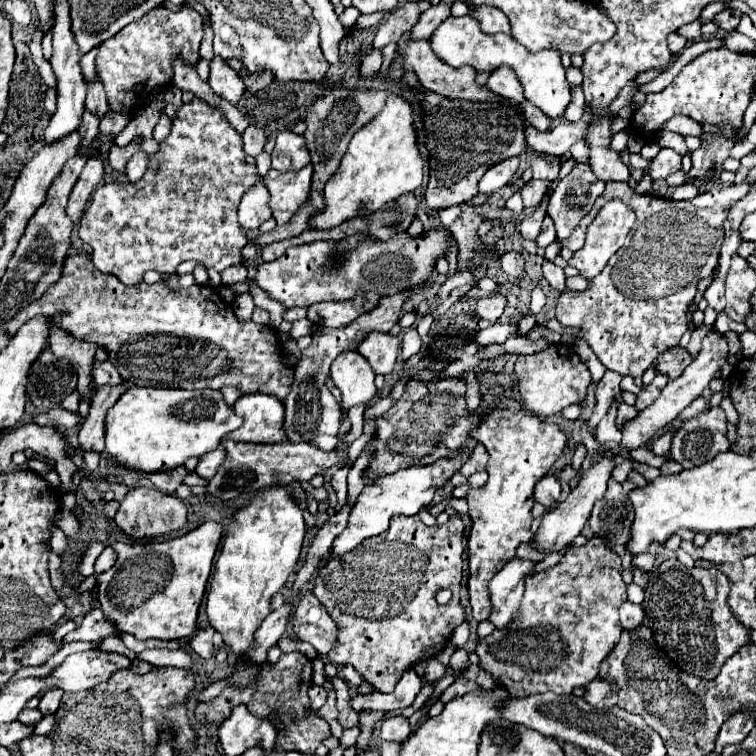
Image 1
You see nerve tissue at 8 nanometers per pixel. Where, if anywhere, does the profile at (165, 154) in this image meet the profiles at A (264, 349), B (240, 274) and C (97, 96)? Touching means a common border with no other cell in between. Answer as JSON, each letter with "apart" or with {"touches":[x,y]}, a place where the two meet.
{"A":{"touches":[112,275]},"B":{"touches":[231,265]},"C":"apart"}

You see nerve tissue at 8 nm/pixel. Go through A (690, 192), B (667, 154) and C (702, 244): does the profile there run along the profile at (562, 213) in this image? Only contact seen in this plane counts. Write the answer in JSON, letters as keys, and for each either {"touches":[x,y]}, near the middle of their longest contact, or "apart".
{"A":"apart","B":"apart","C":{"touches":[586,214]}}

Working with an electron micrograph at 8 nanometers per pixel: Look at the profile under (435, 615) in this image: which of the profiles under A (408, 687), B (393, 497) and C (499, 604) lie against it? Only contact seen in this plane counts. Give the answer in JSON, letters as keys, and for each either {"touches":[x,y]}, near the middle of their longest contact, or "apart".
{"A":{"touches":[396,682]},"B":{"touches":[373,536]},"C":"apart"}

